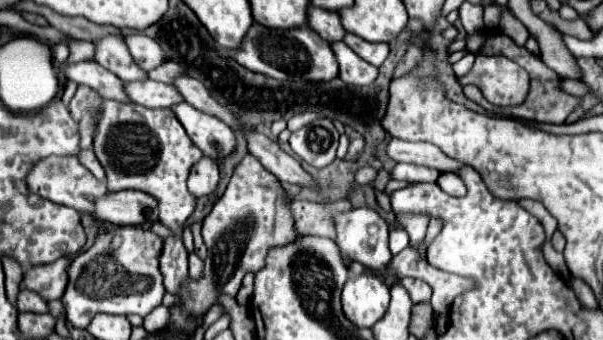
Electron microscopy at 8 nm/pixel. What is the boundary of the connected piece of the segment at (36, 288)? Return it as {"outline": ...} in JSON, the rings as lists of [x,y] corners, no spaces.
{"outline":[[[59,258],[51,264],[45,264],[45,266],[27,268],[19,288],[21,290],[27,288],[31,292],[37,292],[47,302],[61,298],[63,292],[65,292],[65,286],[67,286],[67,266],[69,266],[69,262],[71,262],[69,258]]]}

